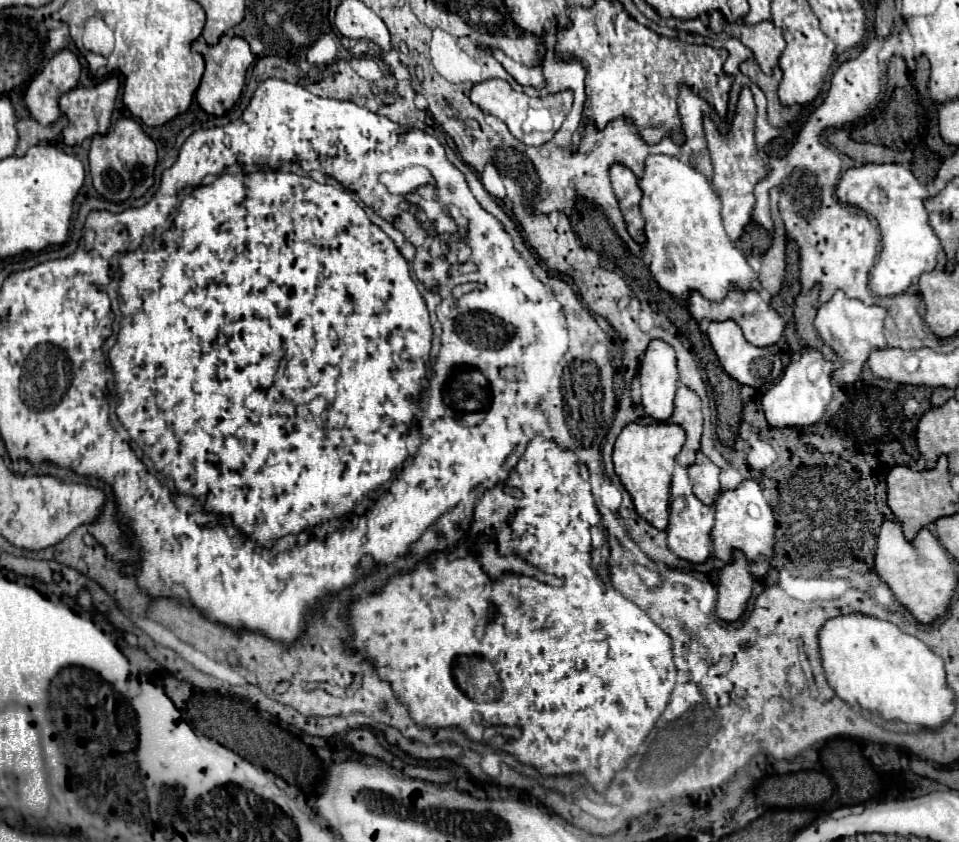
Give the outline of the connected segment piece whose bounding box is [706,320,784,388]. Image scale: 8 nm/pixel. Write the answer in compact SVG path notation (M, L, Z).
M724 320L724 322L710 322L708 330L706 330L706 336L722 364L722 368L734 378L738 380L740 384L746 384L746 386L754 386L754 388L760 388L760 386L768 386L768 384L774 384L780 374L782 374L782 360L772 352L772 348L758 348L754 344L750 344L740 326L734 322L734 320Z

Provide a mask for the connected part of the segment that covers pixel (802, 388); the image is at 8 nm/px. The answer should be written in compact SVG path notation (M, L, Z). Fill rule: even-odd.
M808 350L798 360L794 360L784 370L782 378L762 396L762 408L768 424L776 428L816 424L832 400L832 372L836 368L840 368L840 364L824 360L818 350Z

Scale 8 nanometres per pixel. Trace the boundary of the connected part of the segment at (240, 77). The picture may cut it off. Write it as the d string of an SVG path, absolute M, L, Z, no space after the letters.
M226 34L214 46L208 46L202 36L192 46L206 60L206 72L202 76L202 82L200 82L198 90L196 90L198 104L208 114L222 116L226 110L230 110L236 104L236 100L242 94L242 88L244 88L244 82L246 82L246 70L254 62L254 56L250 52L250 46L248 46L248 42L244 38L240 38L240 36L226 36Z

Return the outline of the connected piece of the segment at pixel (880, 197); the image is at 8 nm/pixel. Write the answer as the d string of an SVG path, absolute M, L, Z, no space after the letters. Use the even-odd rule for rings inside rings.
M864 164L858 168L848 168L838 182L836 194L840 202L866 210L880 224L884 248L870 274L870 288L874 294L902 294L914 278L934 270L940 242L928 222L928 212L924 210L928 190L914 178L908 168L902 164Z

